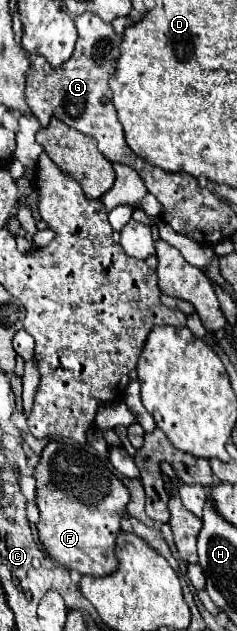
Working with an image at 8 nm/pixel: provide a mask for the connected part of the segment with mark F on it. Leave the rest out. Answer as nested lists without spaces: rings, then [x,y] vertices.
[[[50,441],[40,455],[40,461],[34,471],[36,487],[36,505],[40,509],[38,521],[38,537],[44,545],[46,553],[62,563],[66,569],[76,569],[82,575],[106,577],[118,569],[118,561],[114,557],[114,541],[120,533],[120,521],[126,513],[126,505],[130,501],[130,491],[124,483],[108,469],[108,465],[88,453],[86,449],[62,441]]]

